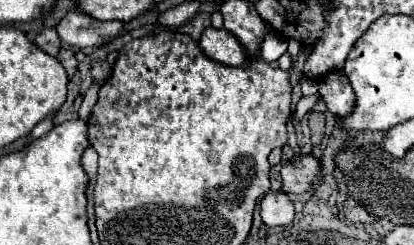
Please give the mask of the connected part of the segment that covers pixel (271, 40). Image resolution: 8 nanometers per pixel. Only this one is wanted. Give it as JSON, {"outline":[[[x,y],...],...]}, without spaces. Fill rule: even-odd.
{"outline":[[[268,32],[262,46],[260,46],[260,56],[266,60],[266,62],[274,62],[278,60],[284,52],[288,50],[288,44],[282,36],[278,36],[276,32]]]}

